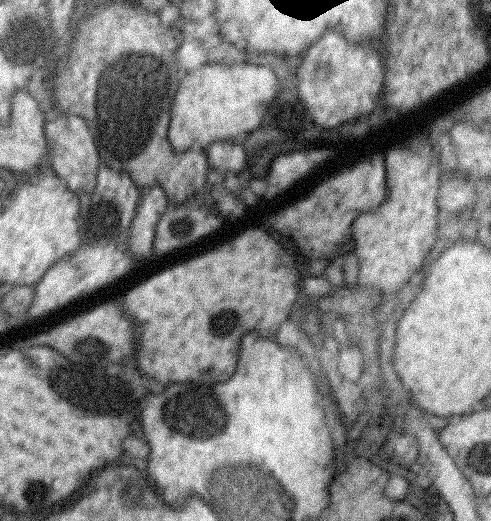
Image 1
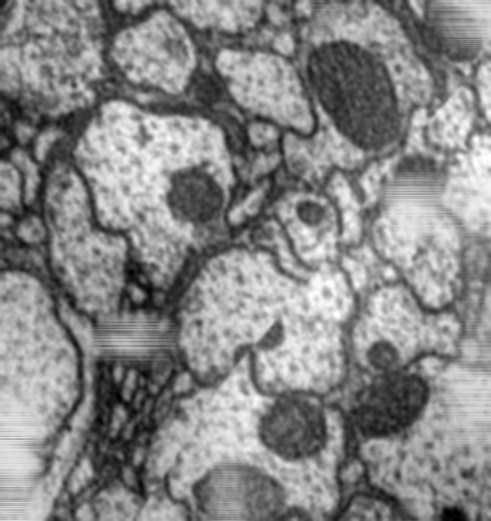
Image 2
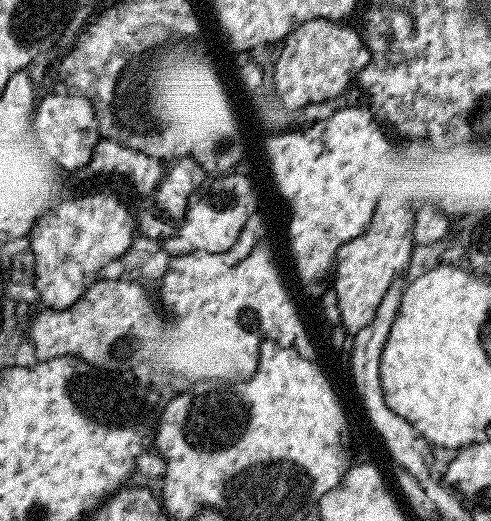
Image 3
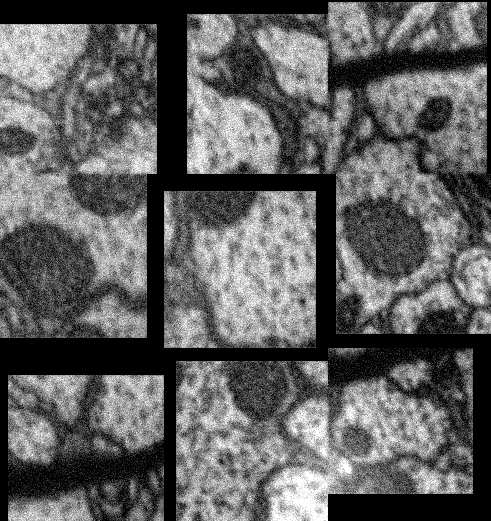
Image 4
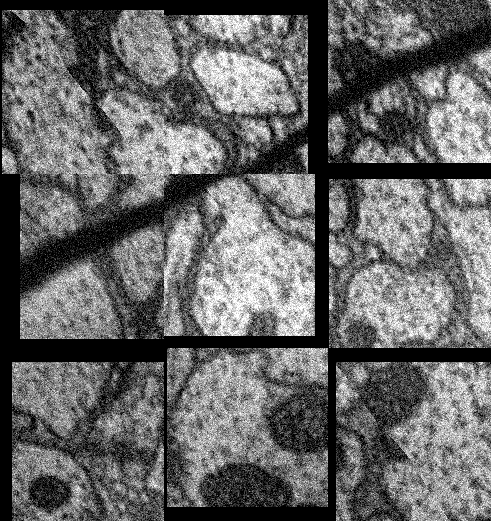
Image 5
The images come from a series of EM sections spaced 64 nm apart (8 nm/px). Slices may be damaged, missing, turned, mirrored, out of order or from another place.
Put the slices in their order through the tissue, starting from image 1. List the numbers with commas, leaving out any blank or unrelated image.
1, 2, 3, 4, 5

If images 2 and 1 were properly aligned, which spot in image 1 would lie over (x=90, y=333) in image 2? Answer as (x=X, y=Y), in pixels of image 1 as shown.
(x=386, y=302)

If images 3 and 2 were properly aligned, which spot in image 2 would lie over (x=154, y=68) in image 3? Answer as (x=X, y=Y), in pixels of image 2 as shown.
(x=364, y=74)

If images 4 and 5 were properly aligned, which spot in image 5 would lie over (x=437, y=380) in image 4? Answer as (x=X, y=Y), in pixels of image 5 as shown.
(x=435, y=262)

